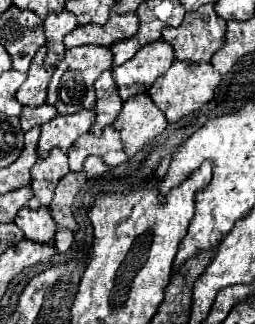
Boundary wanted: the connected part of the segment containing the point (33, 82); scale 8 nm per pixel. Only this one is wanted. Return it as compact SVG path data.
M34 62L28 70L28 78L26 82L20 86L20 90L16 92L16 100L22 106L40 106L46 100L46 86L50 82L50 76L54 72L54 66L44 66L40 62Z

